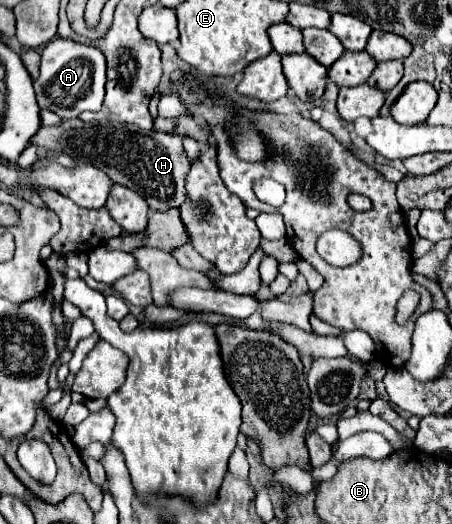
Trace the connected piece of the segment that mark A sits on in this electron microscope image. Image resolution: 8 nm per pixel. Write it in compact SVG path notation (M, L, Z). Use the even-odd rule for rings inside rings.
M53 38L41 50L41 76L33 82L39 108L49 108L59 118L77 118L85 110L99 110L105 96L105 60L103 54L73 40Z

